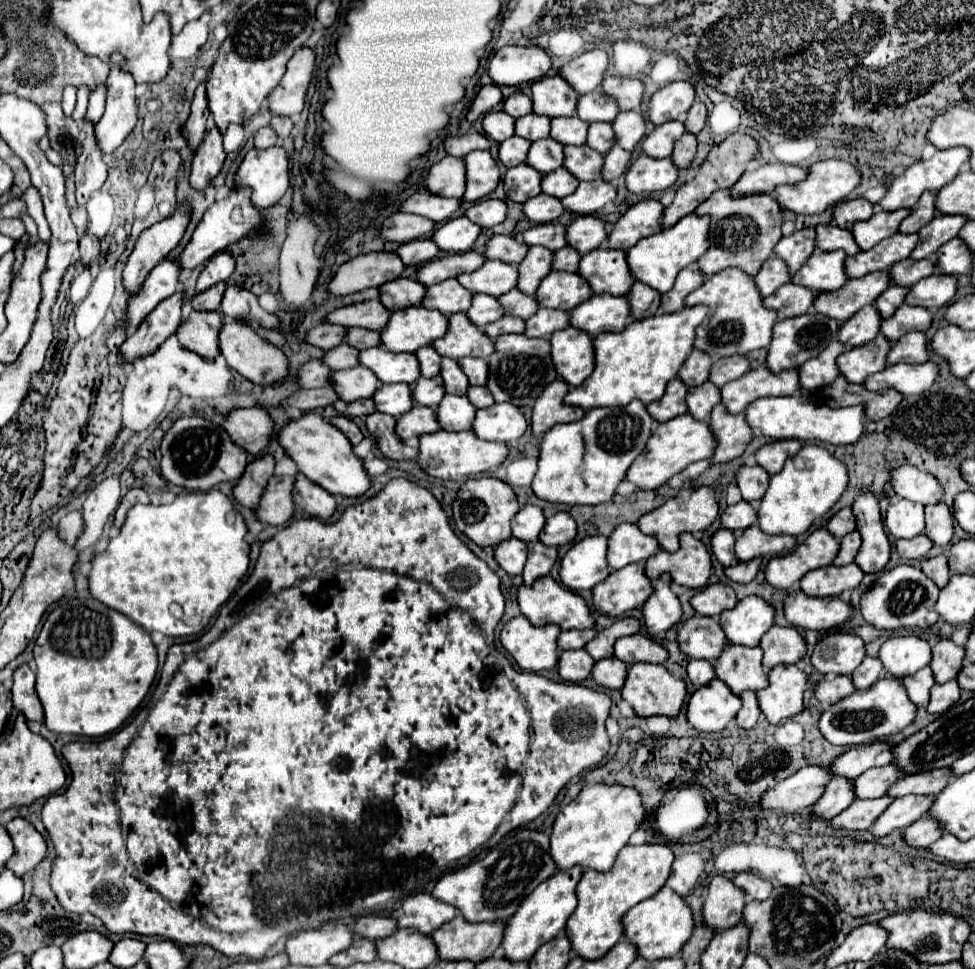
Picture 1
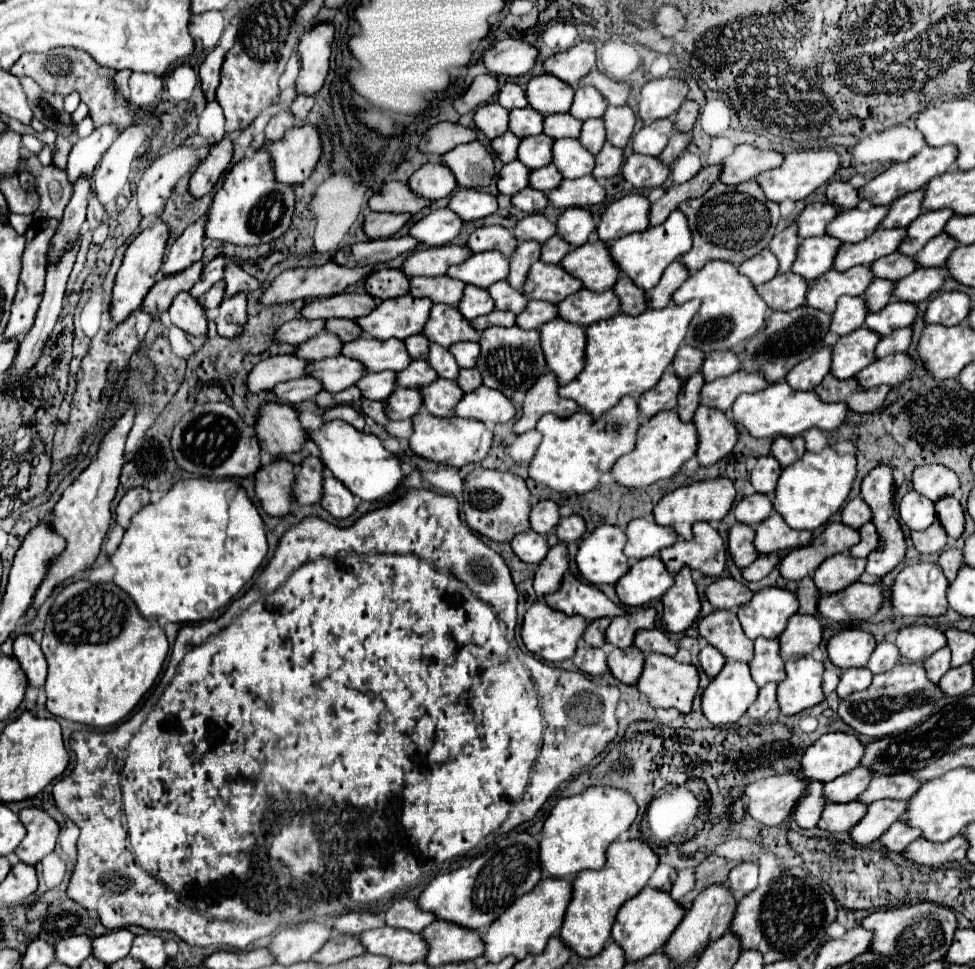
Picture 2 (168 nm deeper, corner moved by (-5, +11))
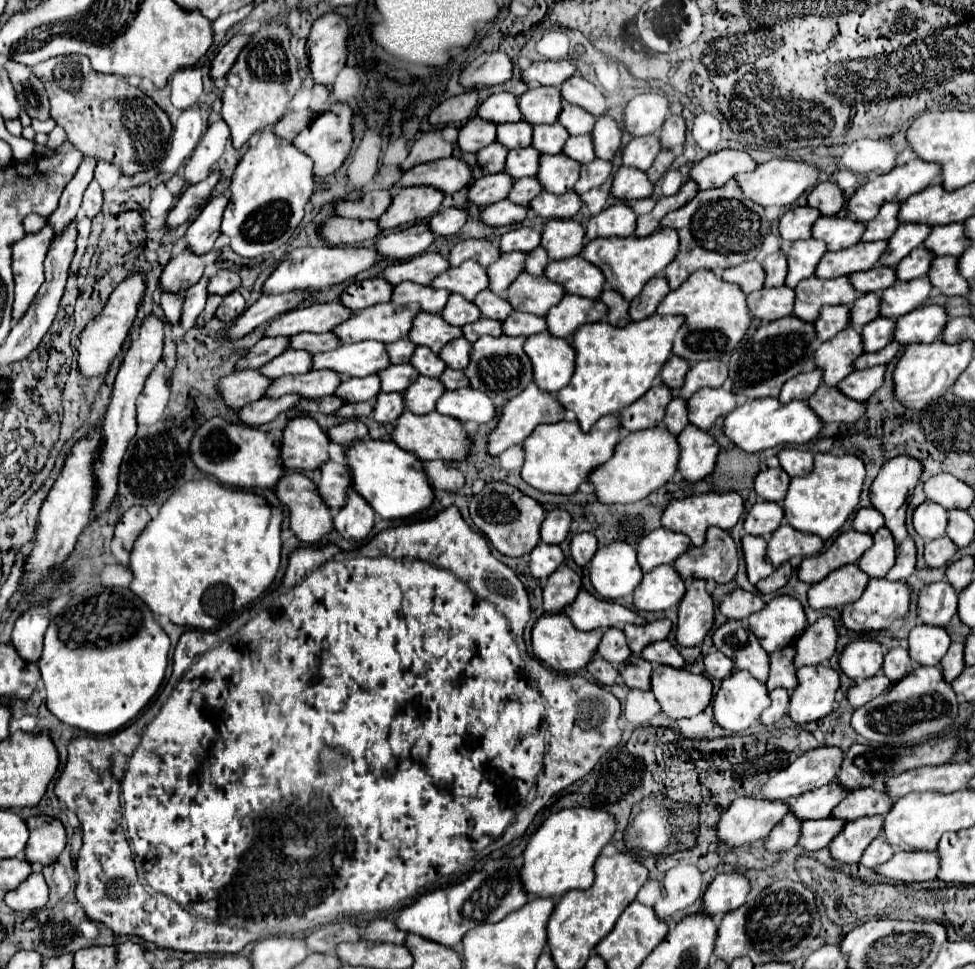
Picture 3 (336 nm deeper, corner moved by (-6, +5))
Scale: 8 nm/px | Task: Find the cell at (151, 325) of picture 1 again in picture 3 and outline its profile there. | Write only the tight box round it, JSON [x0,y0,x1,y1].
[160,250,220,292]

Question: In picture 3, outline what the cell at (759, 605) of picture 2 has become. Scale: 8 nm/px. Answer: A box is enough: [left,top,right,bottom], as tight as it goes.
[748,596,806,652]

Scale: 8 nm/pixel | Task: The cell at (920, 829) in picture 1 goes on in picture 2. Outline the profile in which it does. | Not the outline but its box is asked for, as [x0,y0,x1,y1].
[881,820,921,852]

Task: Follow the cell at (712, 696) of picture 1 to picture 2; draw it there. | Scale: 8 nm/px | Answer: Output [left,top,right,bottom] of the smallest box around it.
[701,662,757,726]

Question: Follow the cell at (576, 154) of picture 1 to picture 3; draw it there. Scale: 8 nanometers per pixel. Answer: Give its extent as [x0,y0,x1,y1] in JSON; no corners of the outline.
[538,154,580,194]

